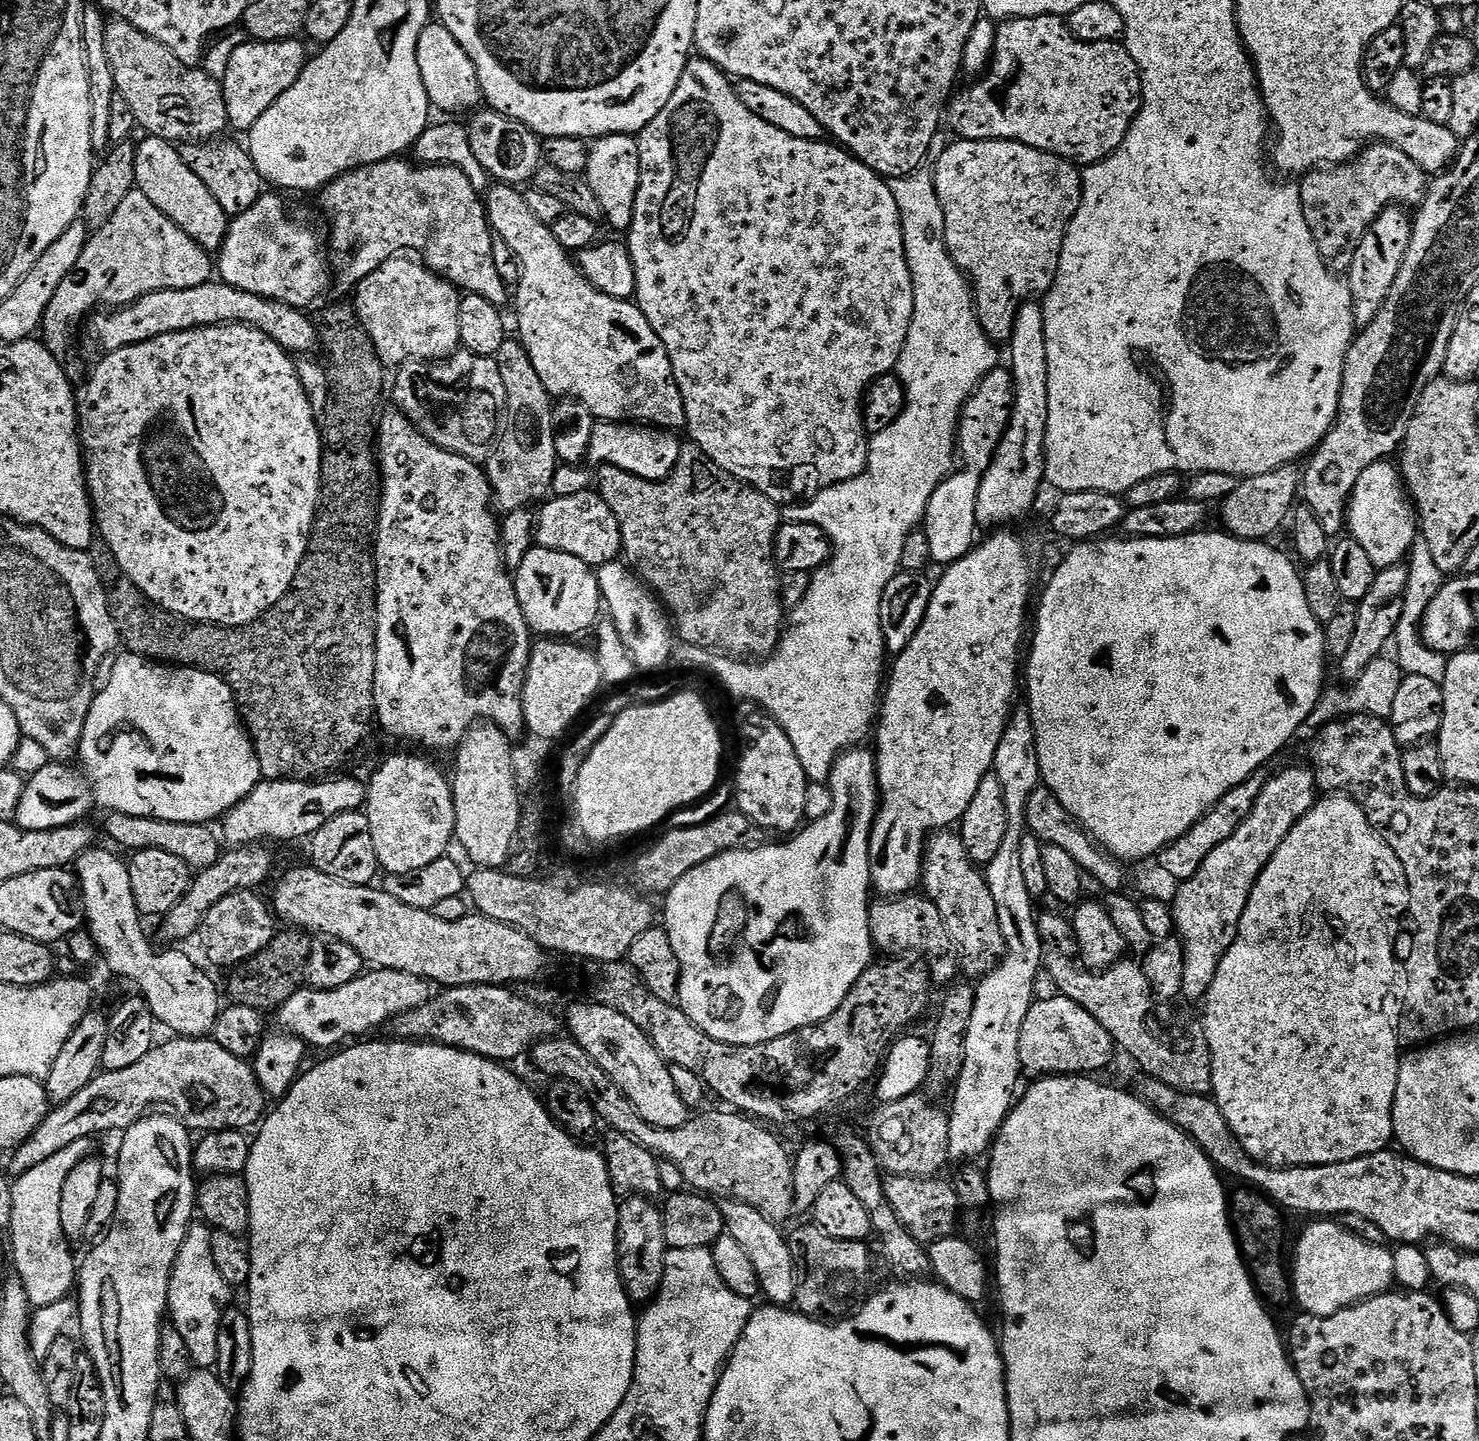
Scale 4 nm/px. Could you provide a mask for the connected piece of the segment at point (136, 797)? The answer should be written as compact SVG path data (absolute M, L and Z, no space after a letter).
M125 651L116 656L114 662L114 674L110 674L110 682L106 682L104 688L99 689L92 697L90 714L84 723L82 738L78 749L78 761L84 767L84 776L76 768L68 768L64 762L50 762L42 766L32 776L27 777L22 794L22 802L18 802L14 820L20 827L26 830L52 830L58 826L70 826L81 823L85 819L84 815L92 808L92 800L100 808L105 808L105 813L126 814L127 816L137 816L138 818L158 818L162 822L186 822L187 824L208 824L212 819L223 817L238 802L242 802L254 791L262 782L260 775L260 763L256 757L256 751L252 745L252 737L248 735L248 730L240 719L240 707L236 704L234 694L230 690L228 683L216 676L212 672L204 672L200 668L185 668L159 660L150 660L146 656L139 656L130 651Z

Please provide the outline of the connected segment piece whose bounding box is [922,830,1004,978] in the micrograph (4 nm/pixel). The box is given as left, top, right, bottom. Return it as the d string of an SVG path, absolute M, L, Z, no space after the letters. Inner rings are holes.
M941 830L929 835L924 850L922 892L938 906L966 972L968 968L975 978L987 976L1004 954L1002 926L998 926L998 909L990 895L990 886L983 871L970 858L959 831Z

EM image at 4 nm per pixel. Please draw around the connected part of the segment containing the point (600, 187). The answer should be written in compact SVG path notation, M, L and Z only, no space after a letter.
M610 134L601 136L589 147L588 170L586 179L590 190L594 190L594 198L600 207L600 215L603 223L608 223L616 234L627 233L634 222L635 202L638 198L638 186L640 185L640 141L632 134Z

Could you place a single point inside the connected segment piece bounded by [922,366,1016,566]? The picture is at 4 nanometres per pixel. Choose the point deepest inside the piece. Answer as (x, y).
(950, 521)

